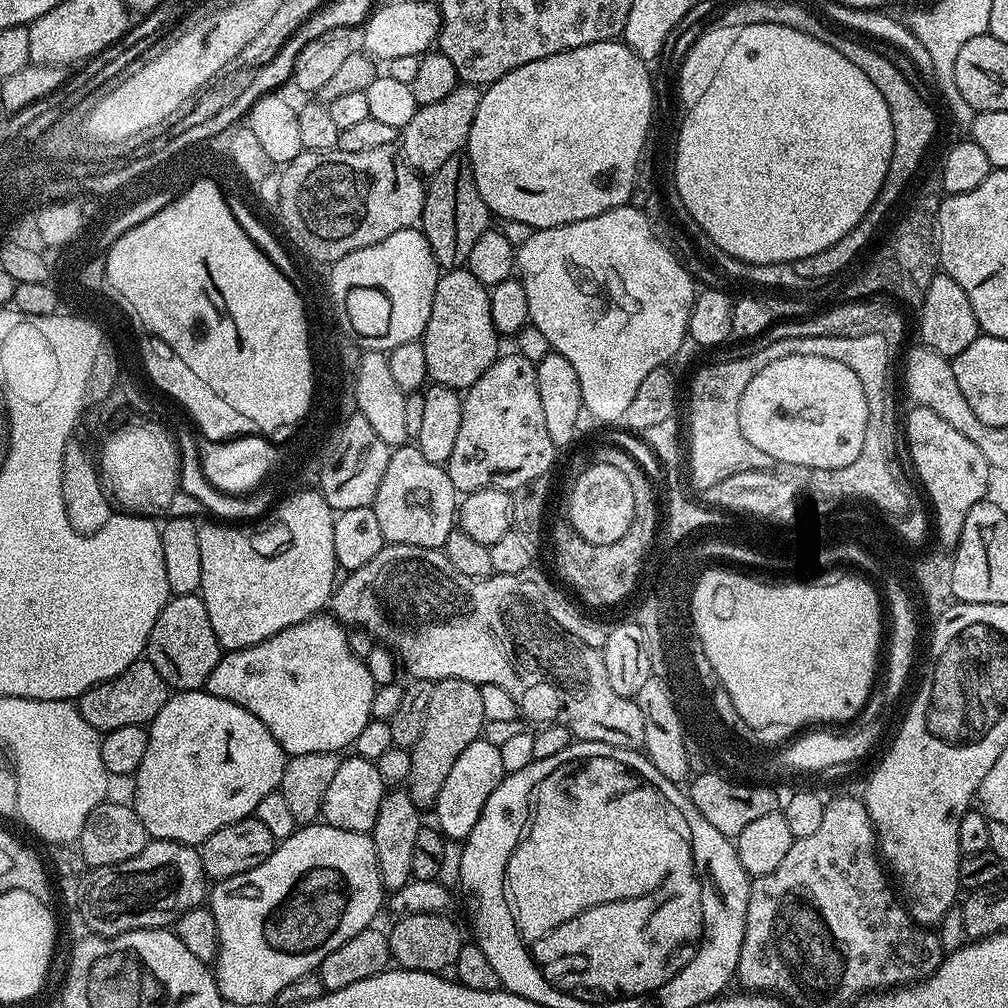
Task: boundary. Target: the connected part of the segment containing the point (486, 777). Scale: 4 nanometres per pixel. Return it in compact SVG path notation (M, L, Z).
M483 738L470 742L470 746L466 746L466 750L458 754L454 766L450 769L450 775L446 782L442 782L442 790L438 790L434 805L435 827L439 828L449 841L463 842L470 830L474 830L474 822L478 822L482 806L486 806L486 800L490 798L490 794L494 794L505 775L500 746L492 745Z

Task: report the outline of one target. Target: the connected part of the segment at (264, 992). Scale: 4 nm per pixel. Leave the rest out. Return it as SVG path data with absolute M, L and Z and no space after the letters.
M313 822L297 827L285 840L277 843L270 858L266 858L266 862L254 866L254 870L246 870L246 874L238 874L234 878L226 878L211 885L210 907L214 914L214 923L218 926L218 954L214 961L214 975L221 996L229 1005L271 1005L276 996L282 994L282 990L286 990L286 986L290 986L290 982L302 978L307 972L316 972L322 958L326 958L326 954L330 954L330 950L338 950L338 946L342 946L342 942L354 938L354 934L358 934L358 930L369 927L375 921L372 919L379 914L380 908L382 912L385 904L386 889L378 870L378 854L374 854L374 842L369 833L342 830L323 822Z

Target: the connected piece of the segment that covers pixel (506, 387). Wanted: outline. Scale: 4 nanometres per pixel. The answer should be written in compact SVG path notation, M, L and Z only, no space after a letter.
M519 354L501 355L489 366L486 374L478 378L462 396L462 426L454 441L454 452L450 454L446 471L457 493L467 494L483 488L500 488L506 493L530 482L539 475L553 471L552 463L558 456L554 442L546 431L546 421L542 414L542 402L538 399L538 378L536 365Z

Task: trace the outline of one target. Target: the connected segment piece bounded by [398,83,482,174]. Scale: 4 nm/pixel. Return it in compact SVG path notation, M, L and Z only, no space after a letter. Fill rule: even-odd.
M461 83L439 102L430 102L417 107L414 118L410 118L410 122L402 130L402 139L398 144L404 160L416 173L434 173L438 170L438 166L442 166L442 162L446 162L446 158L459 156L467 149L470 126L474 122L474 114L478 110L481 95L479 87Z

